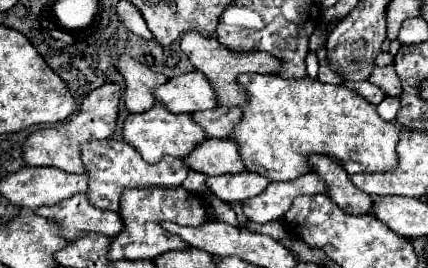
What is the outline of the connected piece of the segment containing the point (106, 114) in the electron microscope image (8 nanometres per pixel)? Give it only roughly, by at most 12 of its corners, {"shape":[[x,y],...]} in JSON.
{"shape":[[120,86],[84,96],[80,112],[22,144],[26,166],[82,174],[80,144],[116,130]]}

